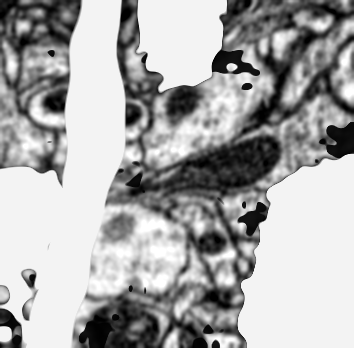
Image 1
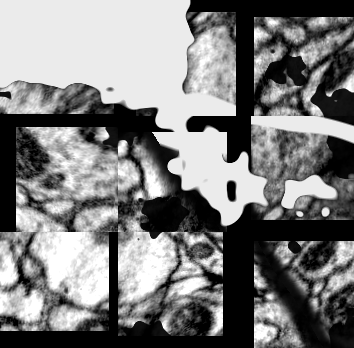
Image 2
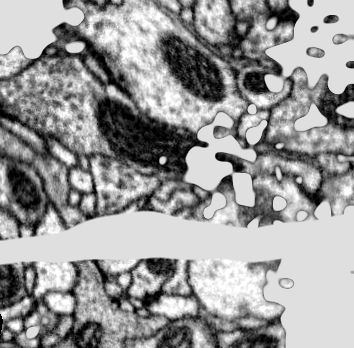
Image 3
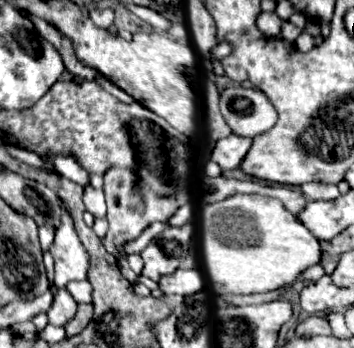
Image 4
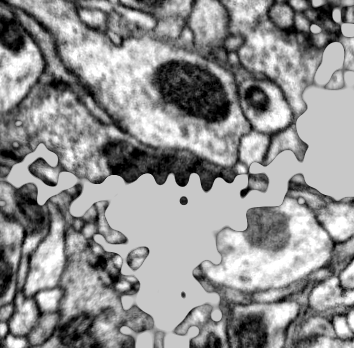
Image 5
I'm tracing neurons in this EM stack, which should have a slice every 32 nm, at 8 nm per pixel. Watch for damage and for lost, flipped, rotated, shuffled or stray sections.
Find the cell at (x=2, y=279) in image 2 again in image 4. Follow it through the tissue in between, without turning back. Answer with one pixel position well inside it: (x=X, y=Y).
(x=352, y=264)

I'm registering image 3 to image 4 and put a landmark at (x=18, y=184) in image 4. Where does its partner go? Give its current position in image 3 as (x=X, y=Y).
(x=2, y=159)

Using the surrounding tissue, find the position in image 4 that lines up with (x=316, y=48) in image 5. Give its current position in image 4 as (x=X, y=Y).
(x=302, y=52)

